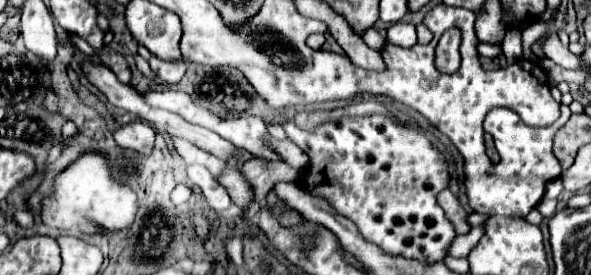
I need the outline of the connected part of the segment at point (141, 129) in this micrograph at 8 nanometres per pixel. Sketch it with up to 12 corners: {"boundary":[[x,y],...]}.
{"boundary":[[142,120],[120,126],[114,138],[122,148],[150,152],[154,128]]}

